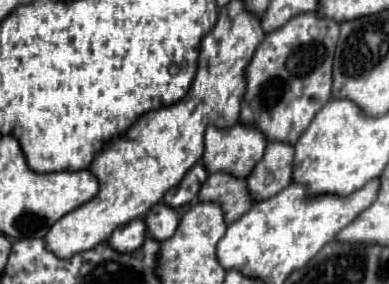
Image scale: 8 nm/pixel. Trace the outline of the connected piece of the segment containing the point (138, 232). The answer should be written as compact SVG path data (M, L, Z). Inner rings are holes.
M133 220L127 226L117 228L111 238L107 240L107 244L115 250L115 252L131 252L137 250L145 240L145 226L143 220Z

